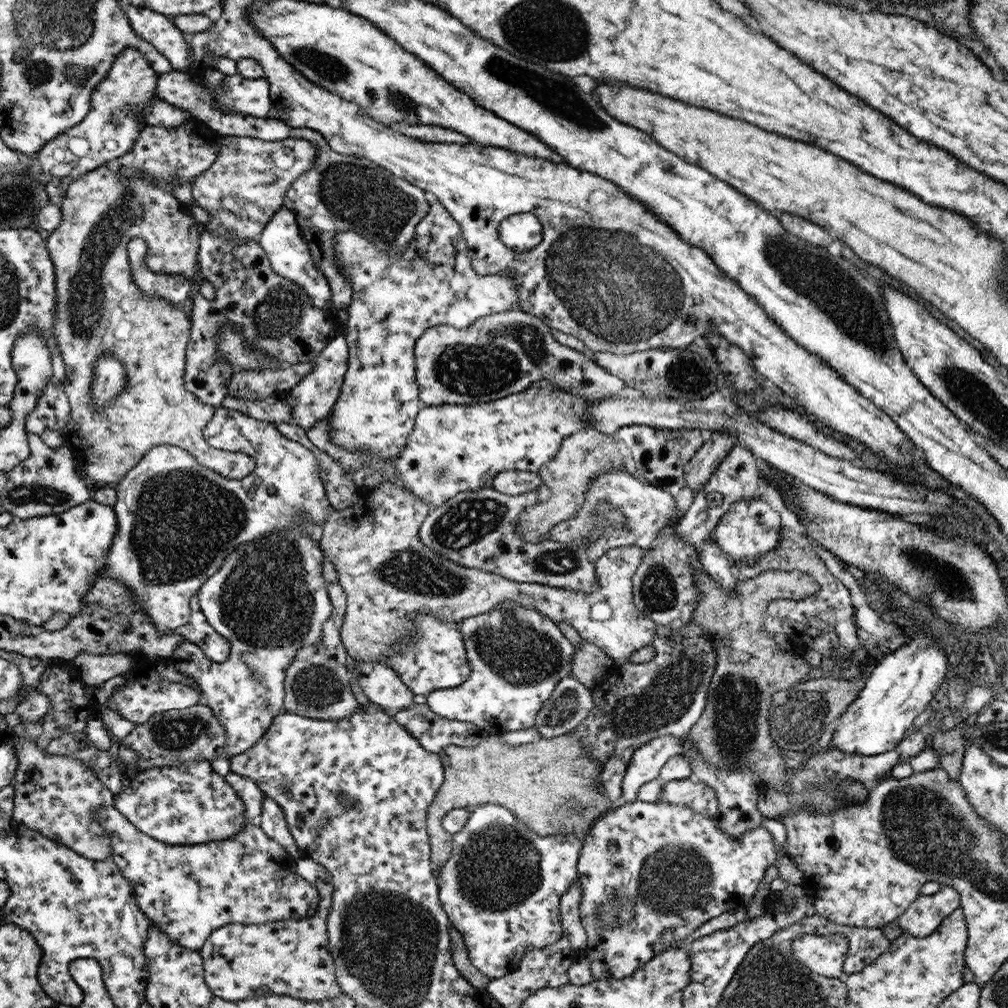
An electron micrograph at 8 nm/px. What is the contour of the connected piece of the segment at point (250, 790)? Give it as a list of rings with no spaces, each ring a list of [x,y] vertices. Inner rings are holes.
[[[230,773],[226,777],[226,783],[230,783],[236,792],[238,797],[244,801],[246,805],[246,822],[248,824],[260,825],[262,816],[262,808],[265,802],[265,793],[262,792],[262,788],[258,787],[258,783],[250,777],[242,776],[240,773]]]

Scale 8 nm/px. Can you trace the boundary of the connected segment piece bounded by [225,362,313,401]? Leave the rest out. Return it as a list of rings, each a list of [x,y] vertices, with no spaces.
[[[302,362],[280,371],[239,372],[225,386],[226,396],[248,401],[265,400],[276,392],[297,386],[311,371],[313,364]]]

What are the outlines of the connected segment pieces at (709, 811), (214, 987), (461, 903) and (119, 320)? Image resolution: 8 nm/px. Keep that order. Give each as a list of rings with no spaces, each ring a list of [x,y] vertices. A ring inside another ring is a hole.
[[[695,777],[667,782],[658,795],[658,801],[664,804],[688,806],[694,812],[710,819],[718,814],[716,790]]]
[[[309,859],[293,861],[296,872],[317,888],[321,897],[311,918],[278,920],[262,924],[226,924],[209,936],[199,952],[204,958],[204,978],[214,997],[238,1001],[279,994],[306,1001],[322,1001],[343,992],[337,984],[334,958],[328,952],[328,921],[334,887],[329,873]]]
[[[488,803],[478,805],[470,812],[470,817],[466,821],[466,825],[462,827],[460,832],[450,836],[451,840],[451,854],[446,863],[439,868],[439,897],[443,910],[447,913],[450,925],[460,934],[464,939],[468,956],[471,963],[479,970],[479,972],[486,976],[489,980],[500,979],[518,968],[518,964],[522,962],[522,956],[526,954],[528,948],[544,948],[550,946],[554,942],[558,942],[563,936],[562,921],[560,921],[560,900],[564,896],[564,892],[578,881],[577,861],[579,854],[582,852],[583,840],[576,835],[568,833],[560,833],[559,835],[540,836],[534,830],[526,827],[512,811],[508,811],[502,805]]]
[[[113,163],[102,165],[91,171],[88,175],[83,175],[74,180],[67,190],[66,198],[64,194],[60,209],[62,209],[62,222],[58,225],[56,230],[53,230],[48,237],[50,240],[50,252],[54,252],[53,264],[58,264],[58,312],[54,312],[54,336],[58,336],[58,345],[60,346],[61,356],[64,358],[65,364],[65,377],[64,388],[67,394],[70,411],[68,424],[64,427],[64,436],[66,437],[66,446],[71,449],[77,457],[79,465],[85,469],[86,475],[90,476],[96,482],[104,482],[108,485],[116,485],[120,483],[129,471],[132,471],[146,455],[146,452],[150,451],[150,448],[162,446],[164,444],[170,444],[170,446],[178,446],[186,449],[186,452],[190,452],[196,460],[200,461],[206,468],[212,469],[215,473],[221,474],[223,477],[229,477],[230,479],[242,479],[248,476],[252,471],[256,470],[256,460],[253,456],[248,456],[246,453],[225,451],[219,448],[214,448],[210,445],[204,436],[204,429],[210,420],[214,416],[214,412],[217,412],[217,408],[208,404],[203,404],[197,400],[197,397],[189,392],[185,384],[185,376],[187,374],[187,358],[186,348],[189,346],[190,340],[190,320],[186,318],[182,306],[174,306],[158,296],[150,298],[148,294],[144,294],[141,289],[137,287],[136,282],[133,280],[133,272],[131,266],[129,266],[129,251],[128,244],[133,239],[142,238],[148,246],[148,255],[146,255],[146,266],[152,269],[154,272],[162,272],[162,274],[182,274],[184,276],[190,276],[192,280],[197,283],[202,282],[201,270],[198,270],[198,252],[200,251],[200,236],[203,227],[196,222],[188,204],[182,203],[172,194],[171,189],[160,186],[158,183],[147,180],[145,177],[131,177],[130,179],[124,179],[117,172],[120,168]],[[100,356],[114,356],[115,360],[118,360],[125,369],[125,386],[122,391],[111,401],[110,406],[101,408],[101,406],[95,406],[95,400],[93,400],[93,394],[91,389],[93,388],[93,381],[95,380],[95,366],[101,360]]]

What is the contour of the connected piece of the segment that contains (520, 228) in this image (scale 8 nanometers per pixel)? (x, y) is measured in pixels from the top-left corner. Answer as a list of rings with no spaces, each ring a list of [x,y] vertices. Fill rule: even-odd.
[[[520,213],[499,224],[498,236],[506,248],[514,252],[528,252],[542,245],[543,226],[536,215]]]

